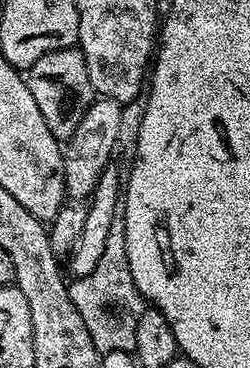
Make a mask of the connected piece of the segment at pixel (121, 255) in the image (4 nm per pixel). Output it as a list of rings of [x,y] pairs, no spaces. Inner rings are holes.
[[[116,218],[110,225],[110,233],[106,236],[106,246],[98,265],[86,277],[73,278],[68,283],[70,301],[74,301],[74,309],[86,321],[86,329],[90,333],[90,341],[94,341],[97,351],[130,351],[135,352],[134,329],[136,316],[145,310],[146,301],[140,296],[140,290],[134,286],[134,277],[130,277],[130,261],[126,257],[126,237],[124,236],[124,220]],[[112,307],[125,311],[128,315],[115,315]]]

